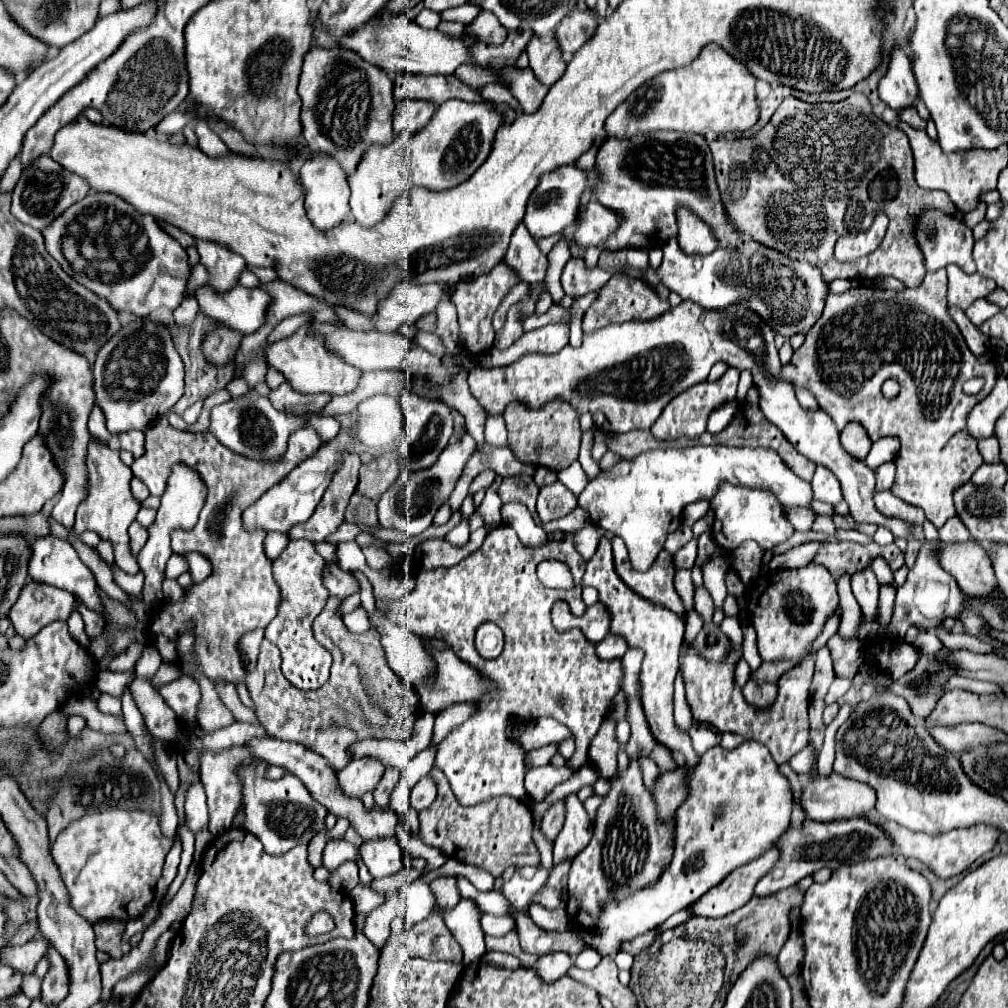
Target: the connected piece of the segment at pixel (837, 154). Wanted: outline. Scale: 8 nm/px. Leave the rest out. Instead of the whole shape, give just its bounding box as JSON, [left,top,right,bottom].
[709,94,955,288]

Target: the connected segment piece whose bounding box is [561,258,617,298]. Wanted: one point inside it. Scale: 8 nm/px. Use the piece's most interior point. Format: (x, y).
(578, 280)

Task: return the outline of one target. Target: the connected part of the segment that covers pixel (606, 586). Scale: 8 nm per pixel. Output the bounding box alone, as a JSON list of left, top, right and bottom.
[583,538,699,766]

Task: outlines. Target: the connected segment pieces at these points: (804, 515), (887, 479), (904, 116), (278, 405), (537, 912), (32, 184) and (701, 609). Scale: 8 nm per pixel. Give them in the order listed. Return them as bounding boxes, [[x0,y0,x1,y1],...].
[[783,506,815,532],[875,462,895,492],[899,108,927,130],[267,384,329,414],[529,906,569,932],[11,156,89,230],[695,586,715,624]]

